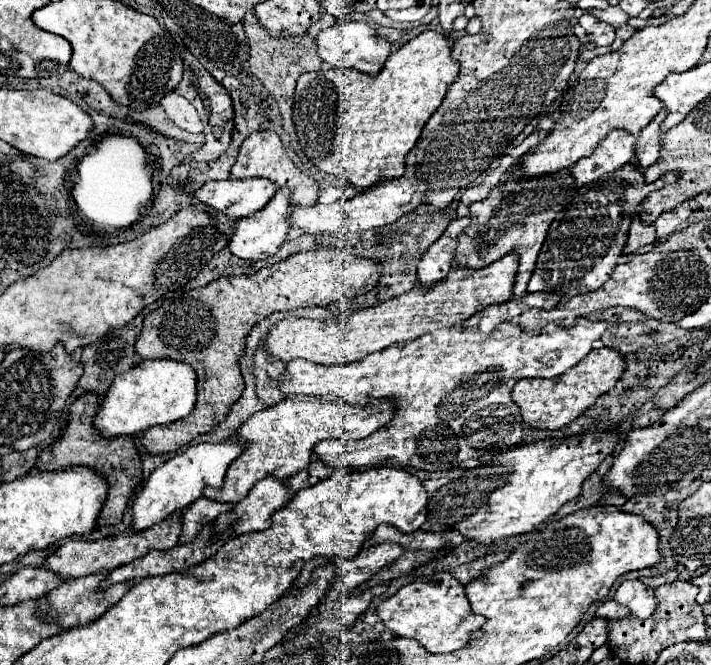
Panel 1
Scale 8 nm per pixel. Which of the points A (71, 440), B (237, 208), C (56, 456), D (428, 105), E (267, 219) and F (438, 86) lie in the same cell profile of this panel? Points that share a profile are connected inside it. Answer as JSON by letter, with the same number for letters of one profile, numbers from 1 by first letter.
{"A":1,"B":2,"C":1,"D":3,"E":4,"F":3}

